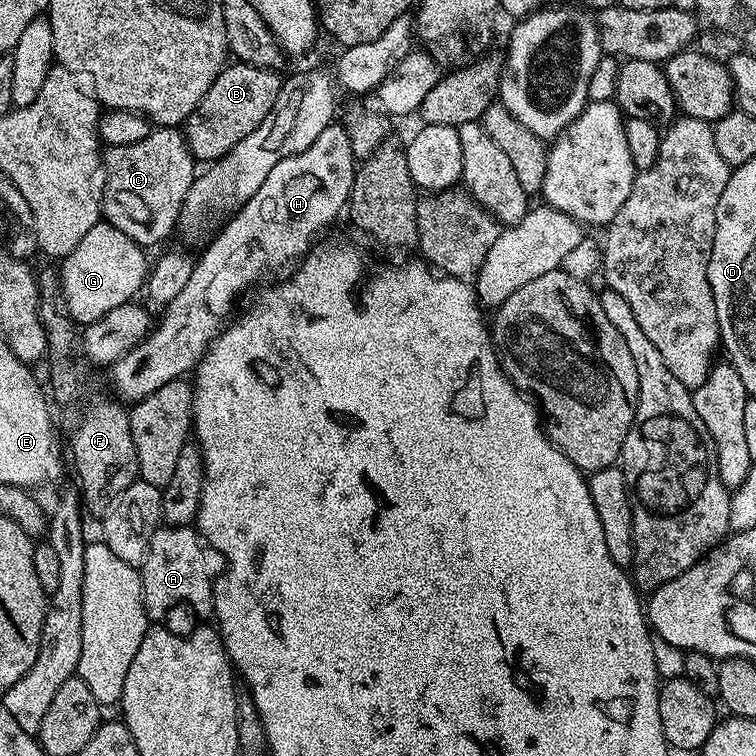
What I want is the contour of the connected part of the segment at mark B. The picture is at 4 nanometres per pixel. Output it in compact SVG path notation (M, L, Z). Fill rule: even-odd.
M229 63L214 78L210 90L198 102L187 120L182 125L188 149L200 162L221 160L227 152L231 152L246 134L254 134L262 122L266 122L274 110L274 102L278 102L282 76L279 71L270 68L259 68L253 64Z

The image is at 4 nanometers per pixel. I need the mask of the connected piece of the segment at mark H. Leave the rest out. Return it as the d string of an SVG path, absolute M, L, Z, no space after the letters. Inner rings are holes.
M340 122L328 124L326 130L314 138L314 143L302 150L302 154L282 158L282 162L278 162L278 166L266 174L266 182L262 182L251 198L227 217L228 225L209 242L208 249L201 256L195 257L186 287L174 298L174 302L163 309L164 318L160 325L157 323L140 344L111 364L112 388L121 396L117 397L134 405L166 382L187 377L207 354L212 341L220 335L226 321L233 315L232 303L251 284L258 283L268 271L280 272L283 268L291 269L299 265L317 243L316 235L326 231L335 222L336 215L345 211L348 197L352 194L357 167L352 143L348 141L348 130Z

